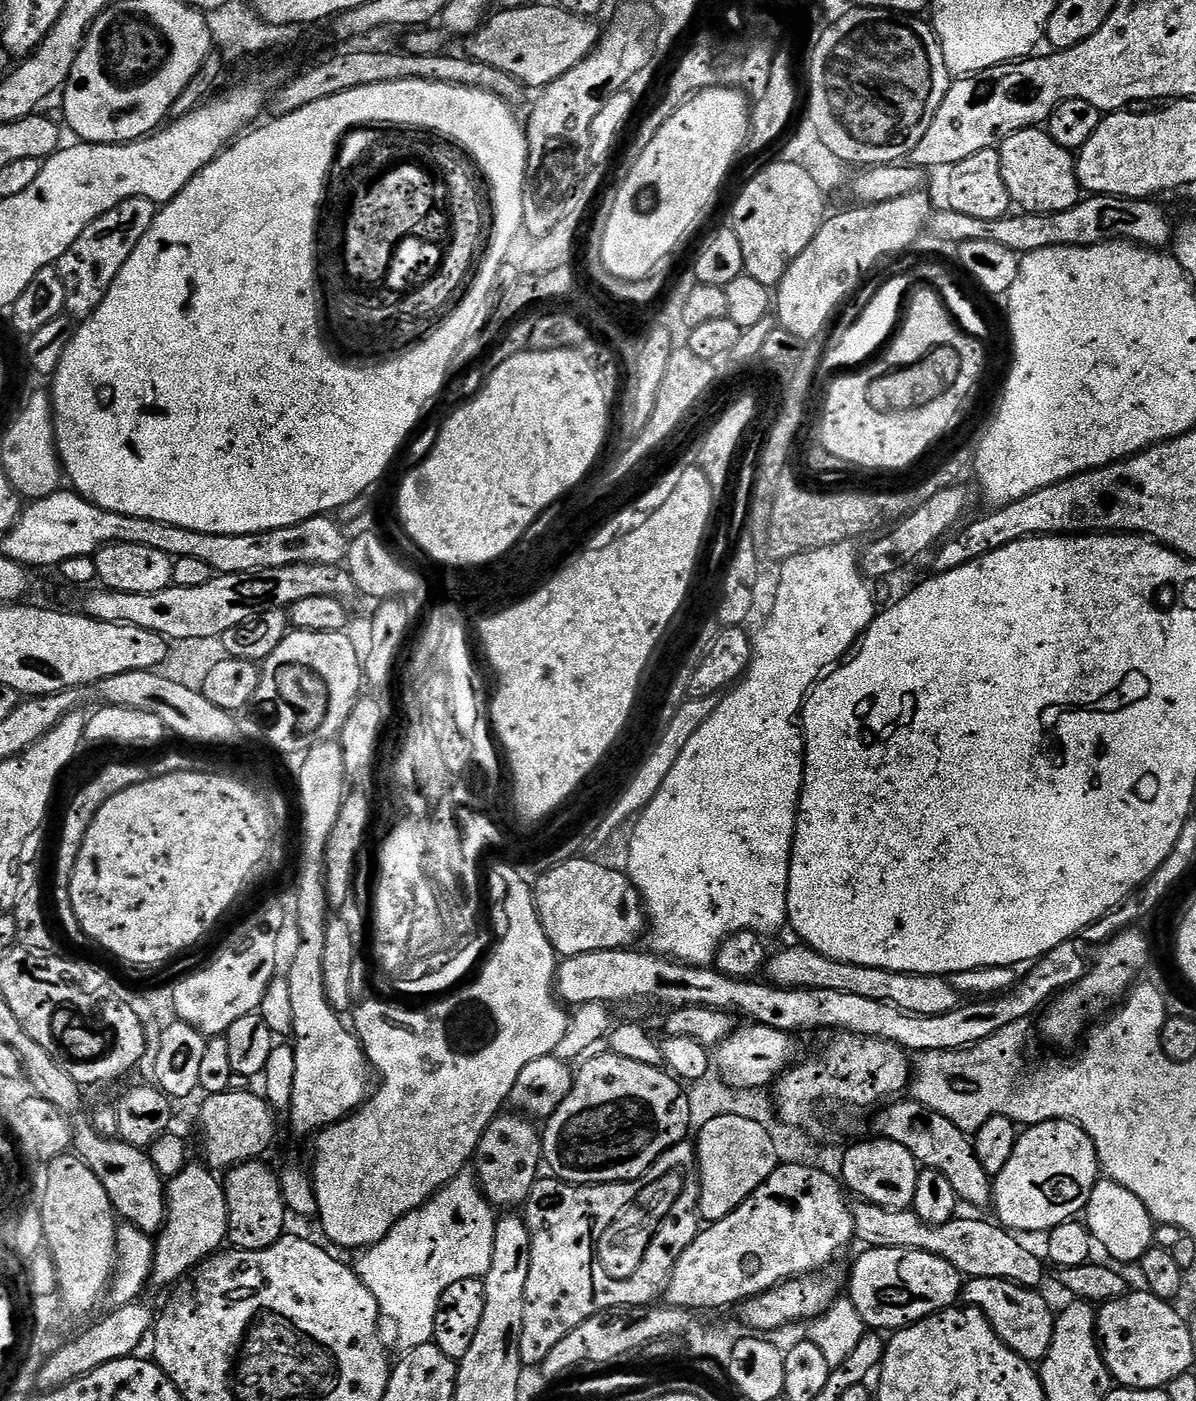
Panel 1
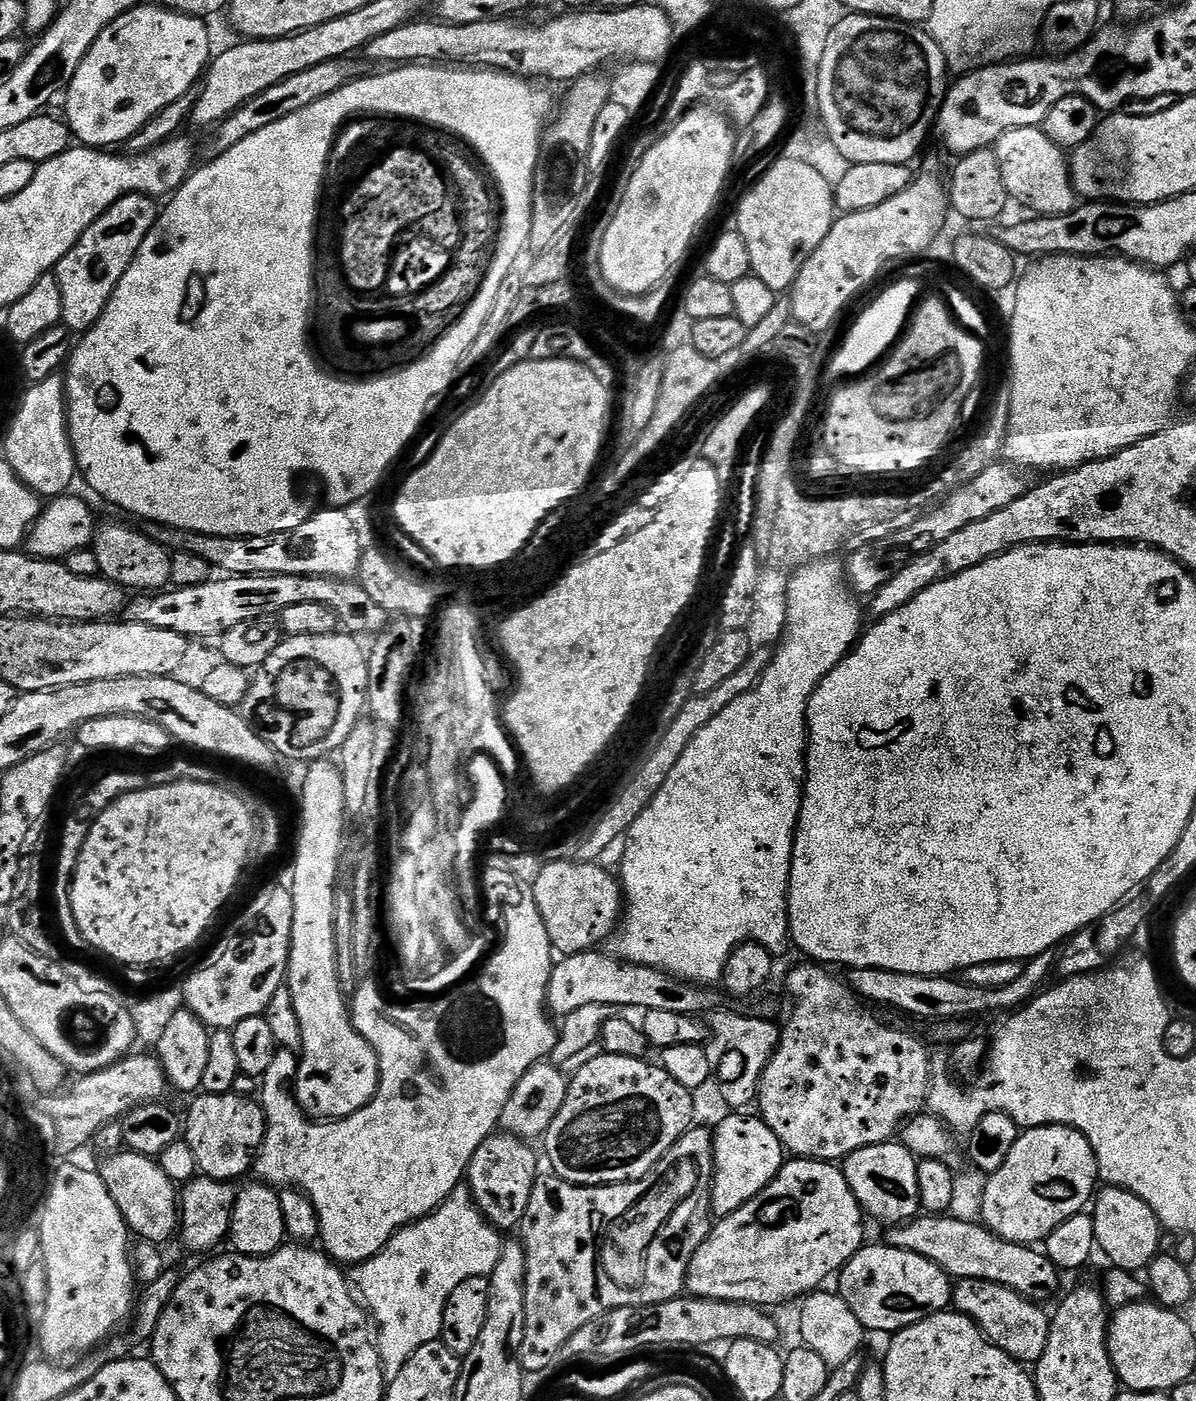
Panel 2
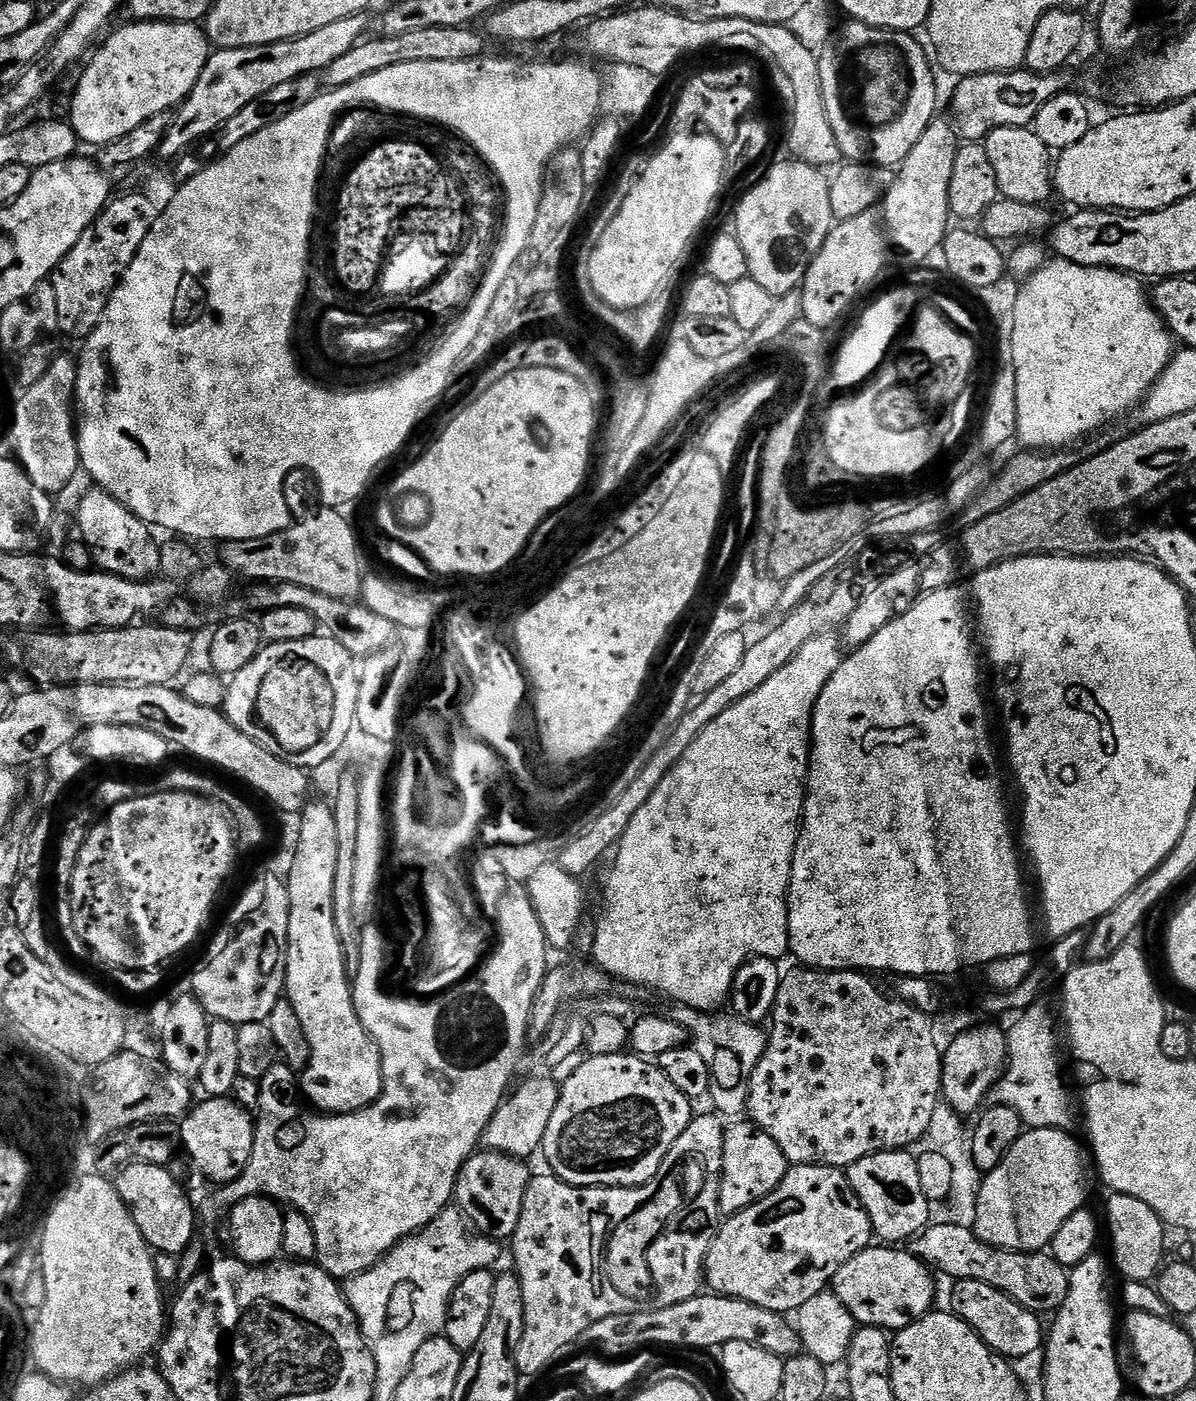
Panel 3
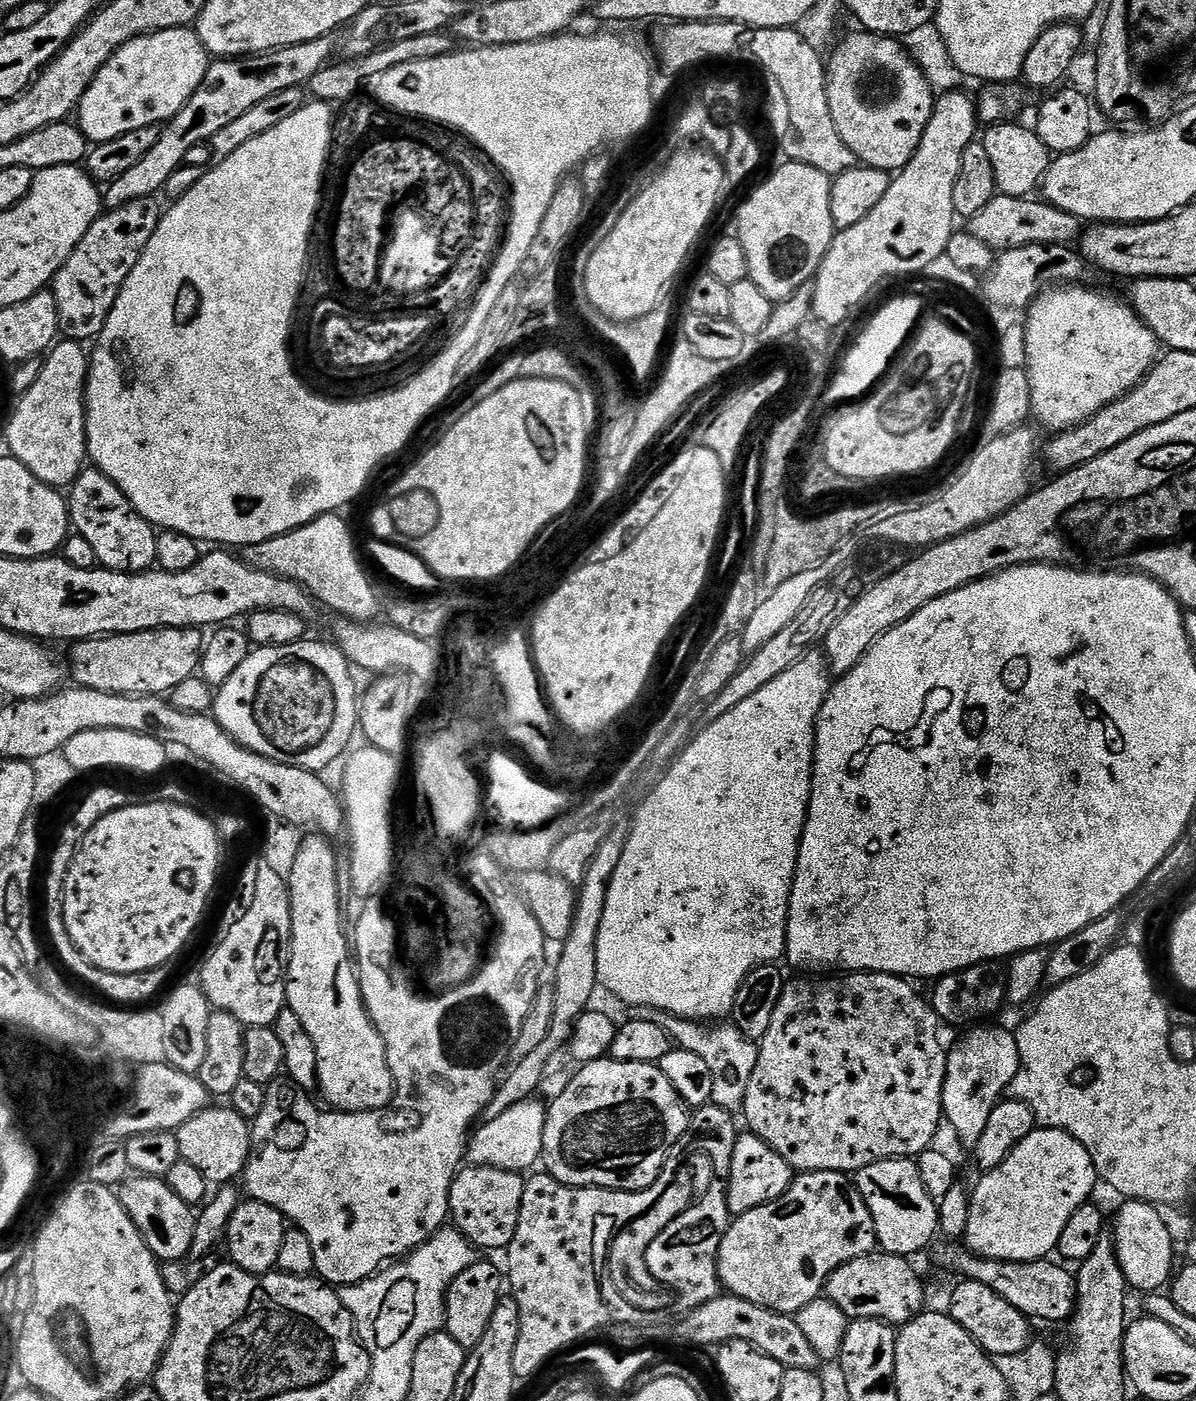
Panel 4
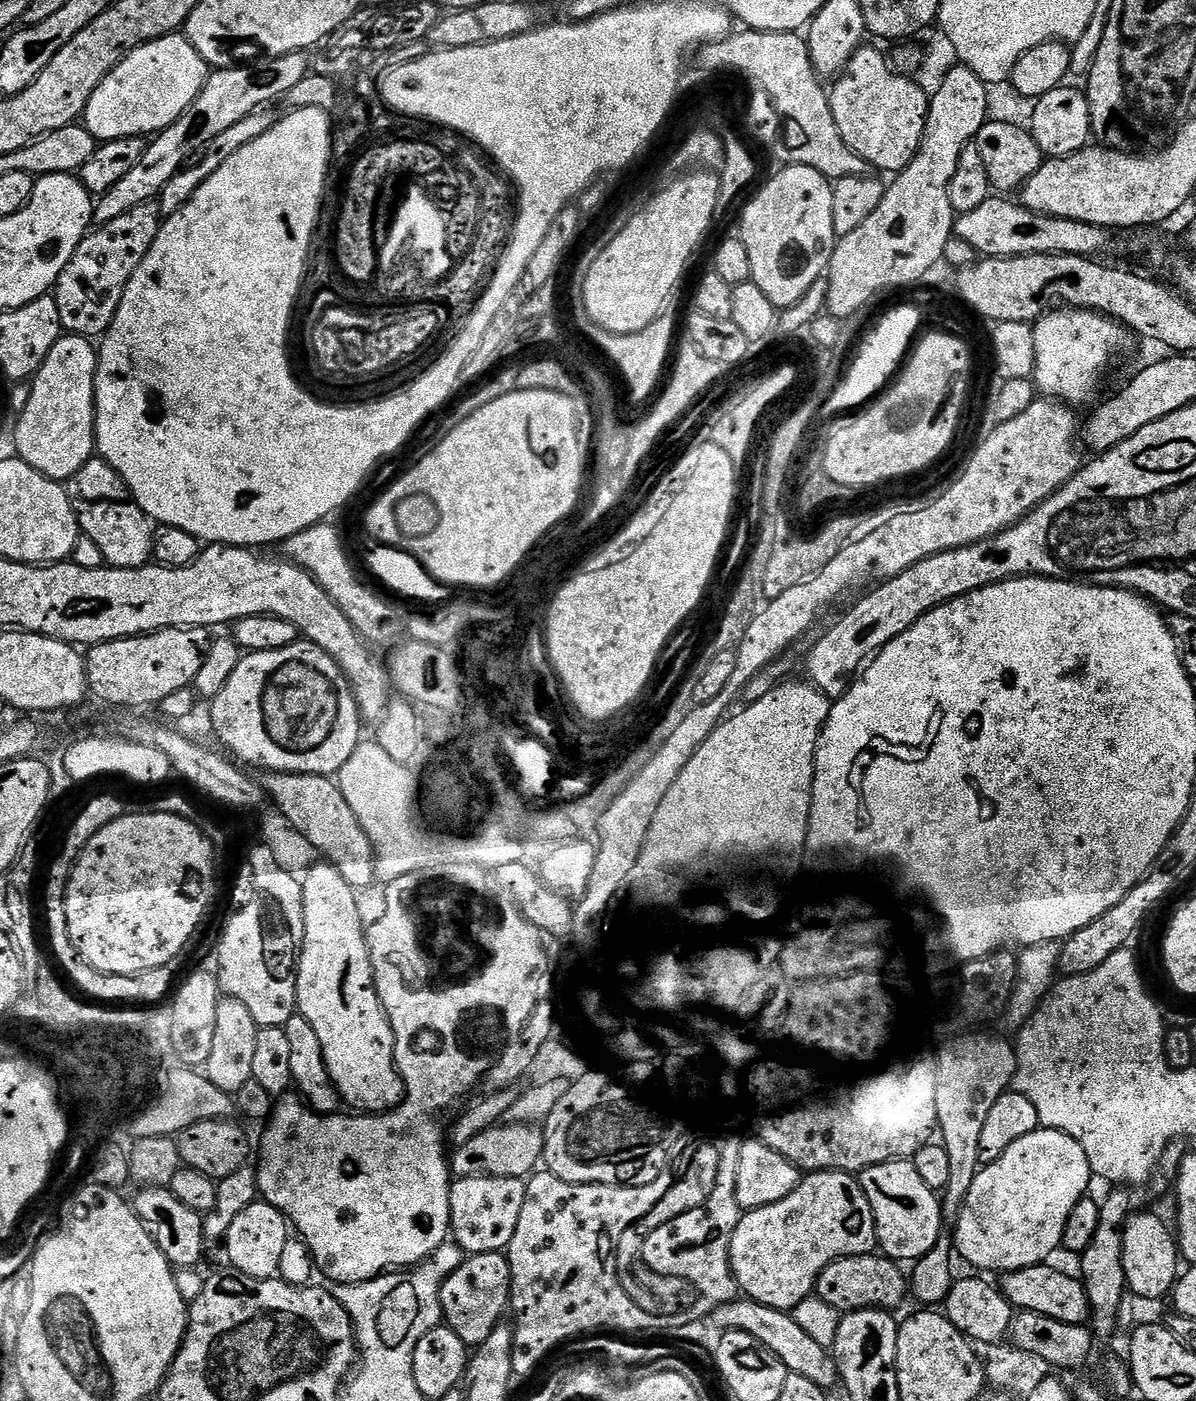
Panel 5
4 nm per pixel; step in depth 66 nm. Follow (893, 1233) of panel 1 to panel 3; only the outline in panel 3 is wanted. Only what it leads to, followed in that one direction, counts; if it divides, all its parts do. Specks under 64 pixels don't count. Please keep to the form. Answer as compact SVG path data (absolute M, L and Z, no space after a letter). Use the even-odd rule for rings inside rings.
M929 1223L919 1236L912 1237L910 1251L937 1273L945 1272L952 1276L953 1281L986 1282L986 1286L1002 1290L1014 1298L1014 1302L1037 1314L1055 1313L1066 1298L1069 1269L1063 1268L1047 1251L1011 1252L1005 1248L995 1248L979 1240L971 1228Z

